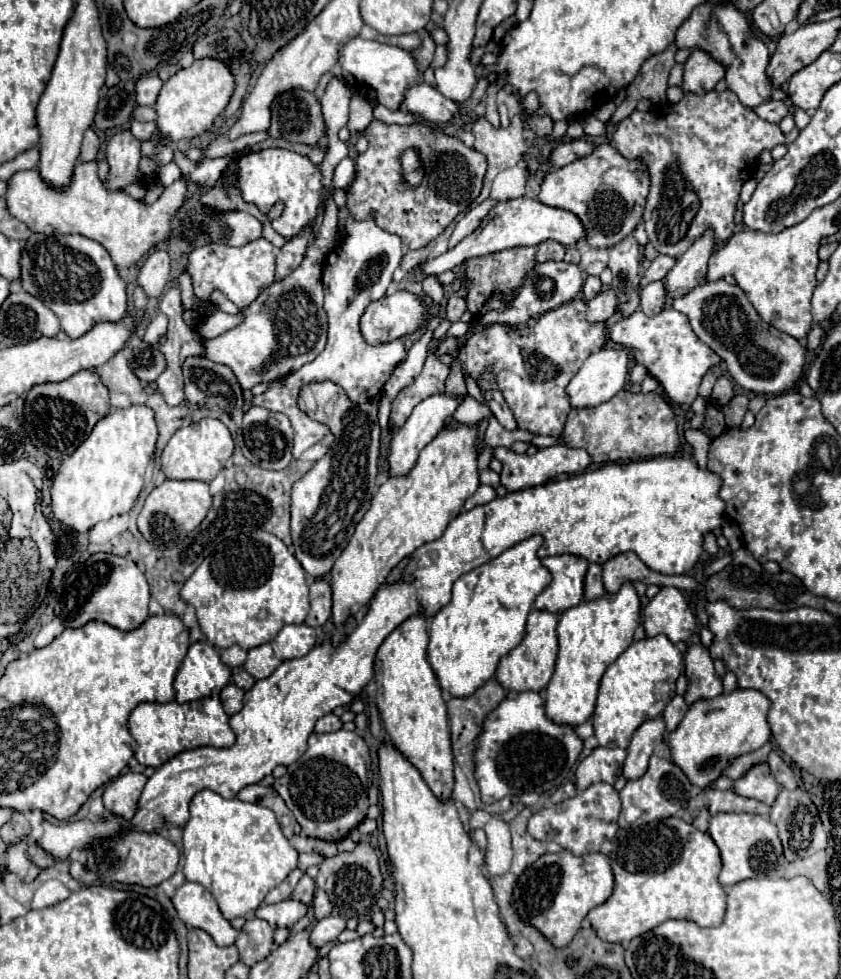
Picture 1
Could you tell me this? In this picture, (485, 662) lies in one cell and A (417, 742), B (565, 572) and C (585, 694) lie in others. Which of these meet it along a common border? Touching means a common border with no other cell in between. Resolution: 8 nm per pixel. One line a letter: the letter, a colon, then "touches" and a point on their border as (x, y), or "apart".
A: touches (429, 662)
B: touches (547, 584)
C: apart

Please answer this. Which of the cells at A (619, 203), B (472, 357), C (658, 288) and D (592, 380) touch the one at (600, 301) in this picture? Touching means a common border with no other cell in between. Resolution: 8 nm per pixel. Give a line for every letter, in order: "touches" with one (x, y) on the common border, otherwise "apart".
A: apart
B: touches (586, 317)
C: apart
D: apart

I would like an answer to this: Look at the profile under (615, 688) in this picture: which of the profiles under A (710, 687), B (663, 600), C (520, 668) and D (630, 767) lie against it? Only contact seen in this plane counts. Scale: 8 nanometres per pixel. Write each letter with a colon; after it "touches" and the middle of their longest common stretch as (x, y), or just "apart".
A: touches (683, 663)
B: touches (663, 635)
C: apart
D: touches (638, 728)

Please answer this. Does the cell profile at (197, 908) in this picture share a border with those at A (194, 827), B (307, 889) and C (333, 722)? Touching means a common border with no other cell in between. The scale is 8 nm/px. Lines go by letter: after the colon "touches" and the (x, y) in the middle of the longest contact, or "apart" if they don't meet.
A: touches (212, 896)
B: apart
C: apart

